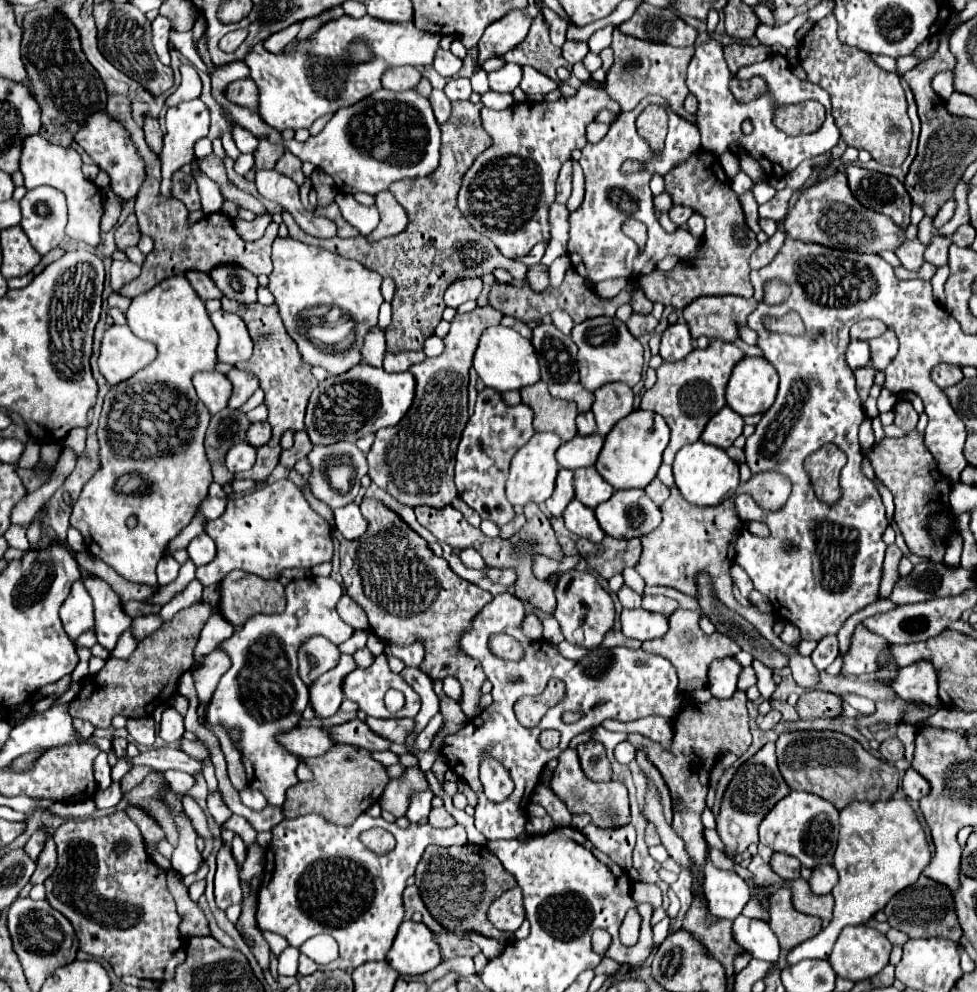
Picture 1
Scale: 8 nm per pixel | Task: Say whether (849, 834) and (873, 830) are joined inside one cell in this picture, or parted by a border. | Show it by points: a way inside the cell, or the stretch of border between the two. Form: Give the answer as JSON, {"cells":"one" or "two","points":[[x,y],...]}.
{"cells":"one","points":[[857,825]]}

